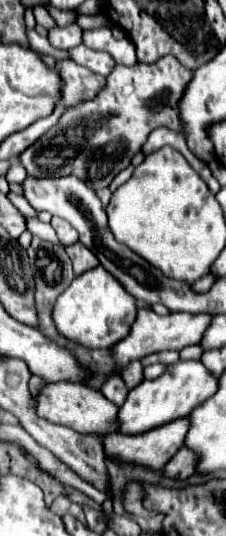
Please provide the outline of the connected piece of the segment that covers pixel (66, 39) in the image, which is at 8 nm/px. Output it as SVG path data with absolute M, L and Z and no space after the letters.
M70 24L66 28L54 28L50 30L48 34L48 40L54 48L60 48L60 50L68 50L68 48L74 48L80 42L80 34L84 34L84 30L78 26L78 24Z

